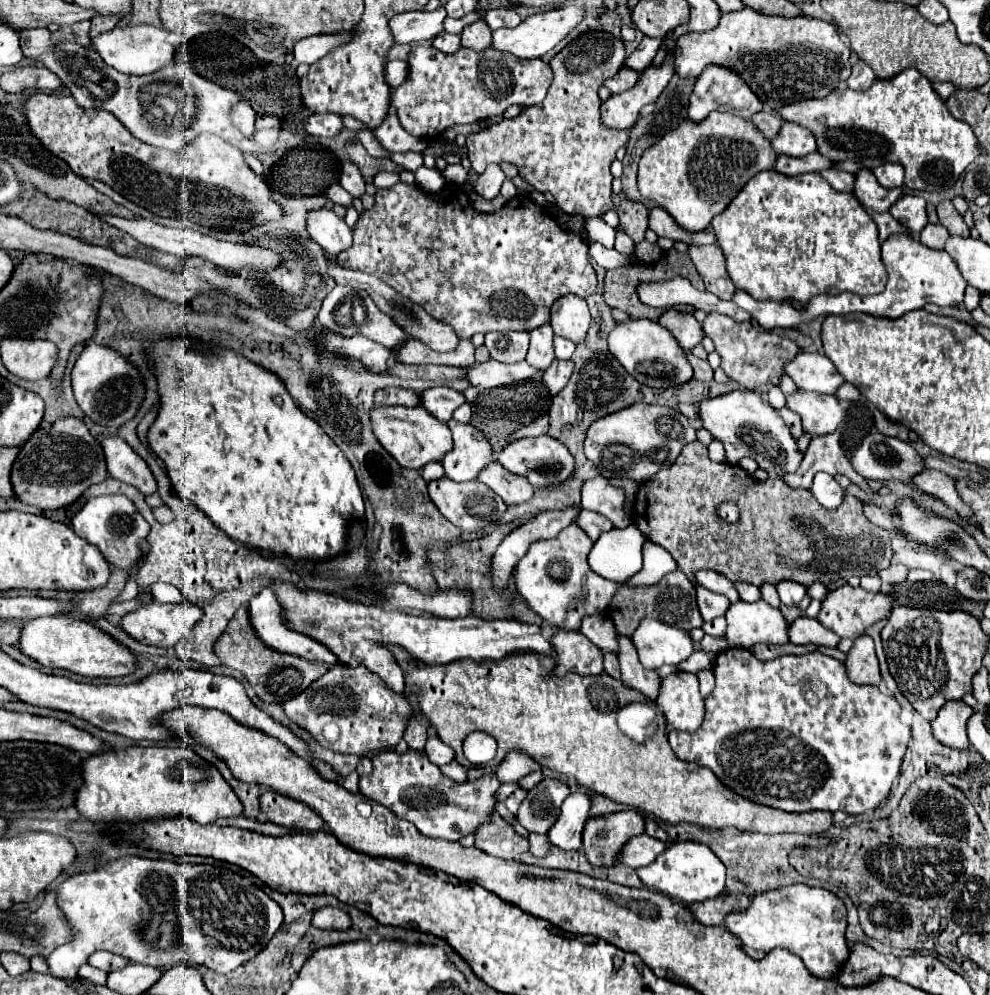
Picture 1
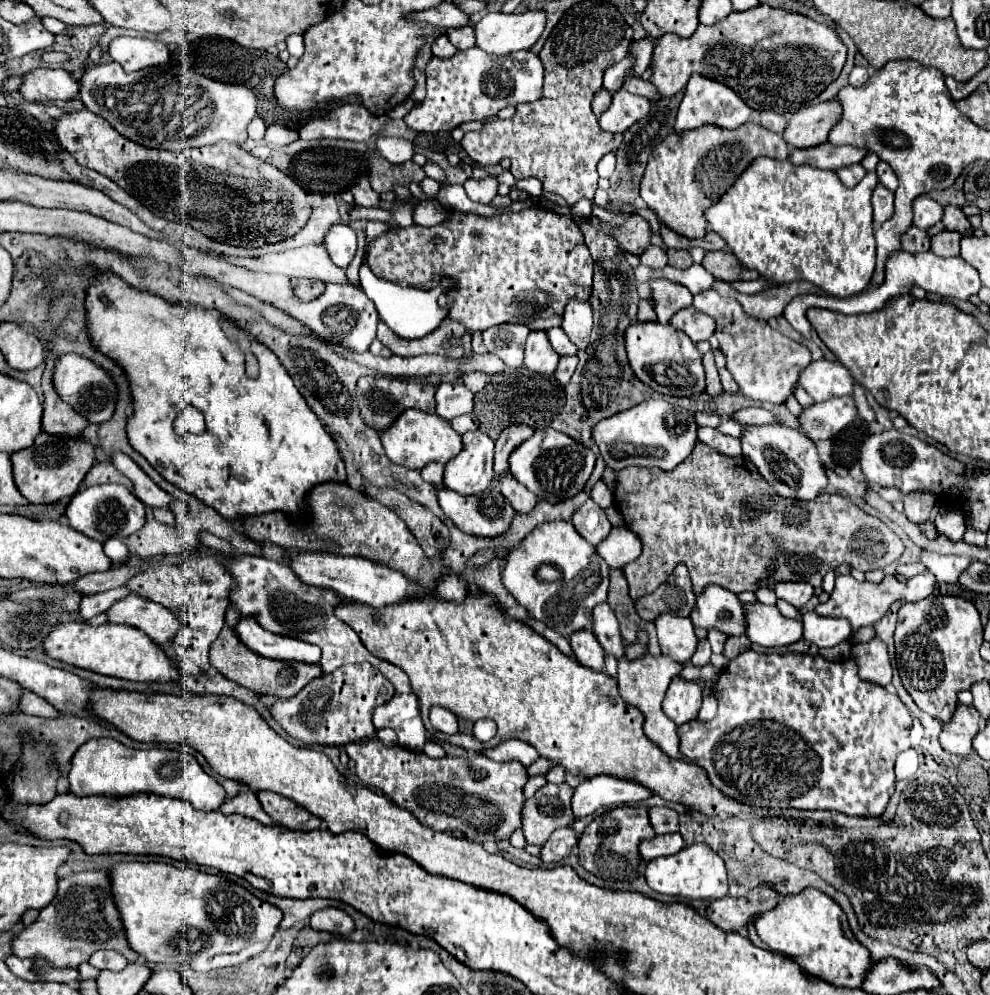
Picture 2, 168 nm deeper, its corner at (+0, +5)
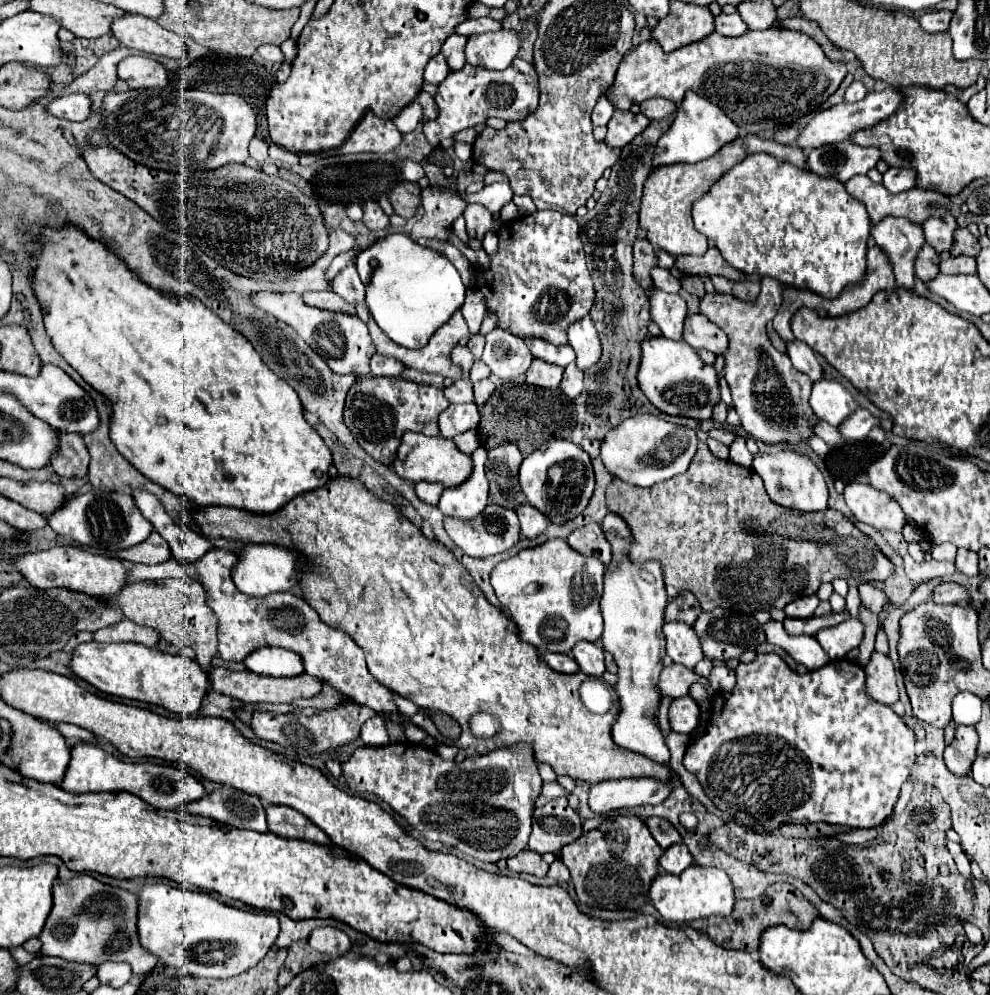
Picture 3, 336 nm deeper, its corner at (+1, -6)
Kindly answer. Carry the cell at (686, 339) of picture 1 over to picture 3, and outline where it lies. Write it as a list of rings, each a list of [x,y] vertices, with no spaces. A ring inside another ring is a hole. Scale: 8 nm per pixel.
[[[692,315],[684,321],[684,341],[694,349],[708,349],[714,355],[722,355],[728,347],[726,333],[710,323],[704,315]]]

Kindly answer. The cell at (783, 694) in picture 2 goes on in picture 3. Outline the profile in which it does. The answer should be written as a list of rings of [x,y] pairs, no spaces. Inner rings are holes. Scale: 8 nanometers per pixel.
[[[766,653],[766,655],[758,655],[752,663],[740,663],[736,669],[736,677],[738,677],[738,683],[730,693],[720,693],[718,697],[712,697],[712,713],[710,713],[706,731],[700,739],[696,739],[688,745],[688,751],[684,755],[684,767],[698,777],[698,781],[700,781],[704,793],[710,797],[710,801],[720,811],[738,819],[750,831],[764,833],[764,835],[780,829],[782,825],[830,823],[830,825],[848,825],[852,829],[884,825],[884,821],[892,815],[892,809],[898,801],[900,789],[908,781],[912,765],[916,761],[916,753],[914,753],[916,737],[914,737],[914,731],[888,705],[880,705],[878,701],[874,701],[866,695],[864,669],[860,665],[852,663],[850,659],[840,659],[840,661],[830,661],[828,665],[824,665],[816,671],[808,671],[806,675],[798,675],[786,665],[786,661],[780,655]]]

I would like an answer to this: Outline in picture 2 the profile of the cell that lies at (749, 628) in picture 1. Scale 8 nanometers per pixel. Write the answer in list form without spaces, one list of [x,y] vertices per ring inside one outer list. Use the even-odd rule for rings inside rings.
[[[761,602],[743,604],[745,636],[761,646],[787,646],[803,636],[801,620],[791,620],[781,616],[777,606],[767,606]]]

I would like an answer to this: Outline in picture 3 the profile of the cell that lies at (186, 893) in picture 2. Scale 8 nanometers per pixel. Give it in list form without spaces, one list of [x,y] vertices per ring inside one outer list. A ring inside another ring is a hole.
[[[146,883],[138,893],[138,903],[140,903],[138,909],[140,945],[150,953],[158,955],[158,959],[166,967],[186,969],[190,975],[198,975],[198,977],[228,979],[248,971],[270,951],[270,947],[274,945],[280,933],[280,923],[274,913],[250,913],[250,911],[234,909],[202,891],[176,889],[164,883]]]

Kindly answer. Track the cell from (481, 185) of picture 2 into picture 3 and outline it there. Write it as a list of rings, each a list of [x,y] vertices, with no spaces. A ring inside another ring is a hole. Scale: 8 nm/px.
[[[468,205],[464,211],[464,219],[466,219],[466,231],[470,239],[478,239],[482,241],[484,235],[492,229],[492,213],[482,207],[482,205]]]

